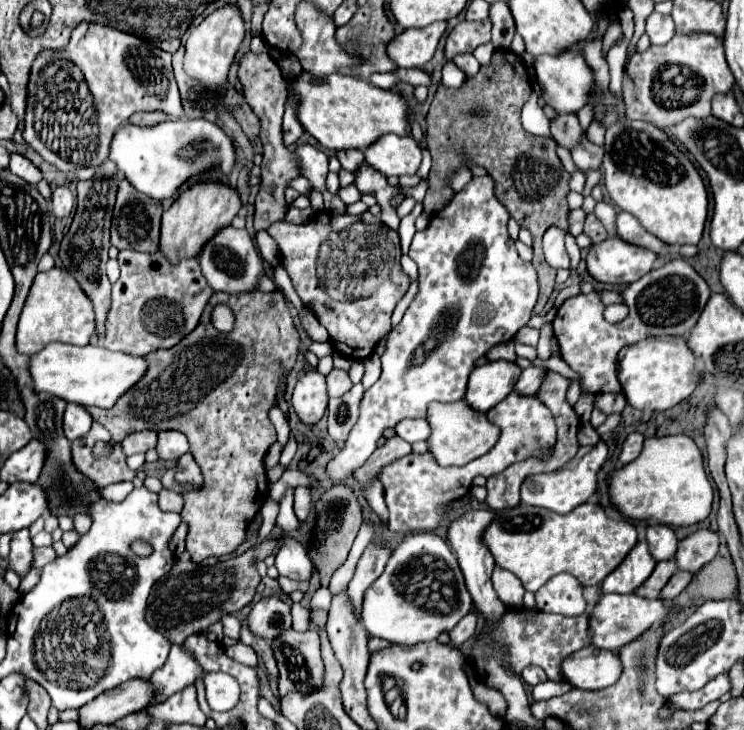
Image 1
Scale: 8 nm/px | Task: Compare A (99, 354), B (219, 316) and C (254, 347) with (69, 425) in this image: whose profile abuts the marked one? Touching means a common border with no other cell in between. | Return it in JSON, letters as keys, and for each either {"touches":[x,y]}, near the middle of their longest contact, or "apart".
{"A":{"touches":[76,402]},"B":"apart","C":{"touches":[89,413]}}

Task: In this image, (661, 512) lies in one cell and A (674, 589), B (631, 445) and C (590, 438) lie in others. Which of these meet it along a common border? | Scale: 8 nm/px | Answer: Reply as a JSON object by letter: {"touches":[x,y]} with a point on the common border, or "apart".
{"A":"apart","B":{"touches":[636,457]},"C":"apart"}

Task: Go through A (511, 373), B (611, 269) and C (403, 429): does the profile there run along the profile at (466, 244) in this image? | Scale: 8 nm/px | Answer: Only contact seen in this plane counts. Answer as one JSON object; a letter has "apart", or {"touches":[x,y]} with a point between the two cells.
{"A":{"touches":[468,381]},"B":"apart","C":{"touches":[409,419]}}

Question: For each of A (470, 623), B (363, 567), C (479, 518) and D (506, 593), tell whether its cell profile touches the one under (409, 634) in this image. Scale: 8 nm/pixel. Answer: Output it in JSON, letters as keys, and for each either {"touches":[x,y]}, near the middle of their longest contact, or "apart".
{"A":{"touches":[458,621]},"B":{"touches":[371,584]},"C":{"touches":[460,570]},"D":"apart"}

